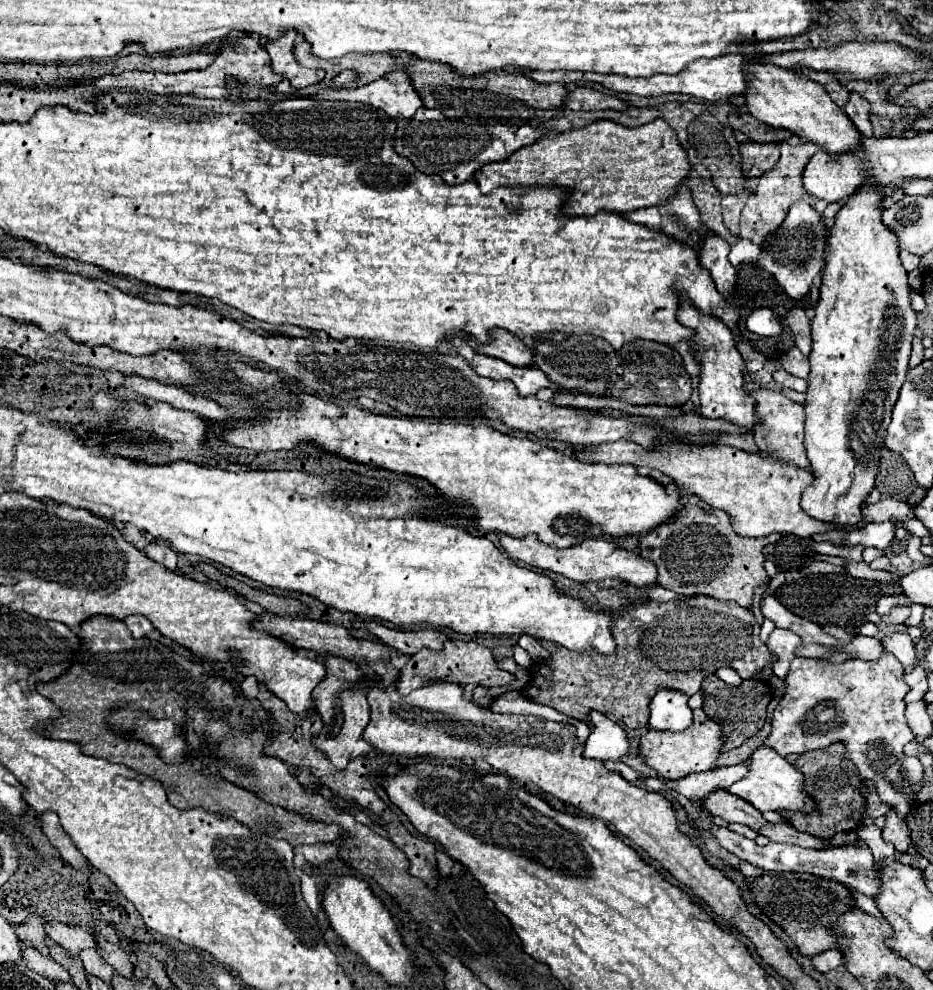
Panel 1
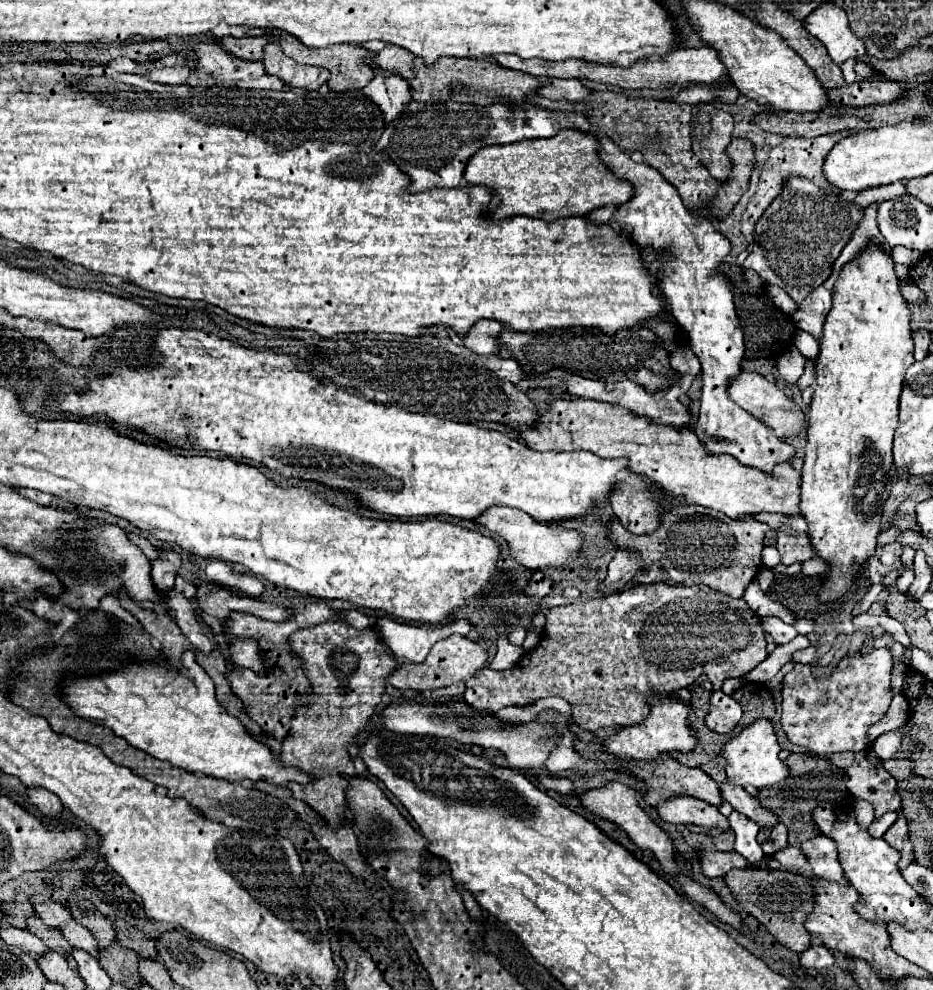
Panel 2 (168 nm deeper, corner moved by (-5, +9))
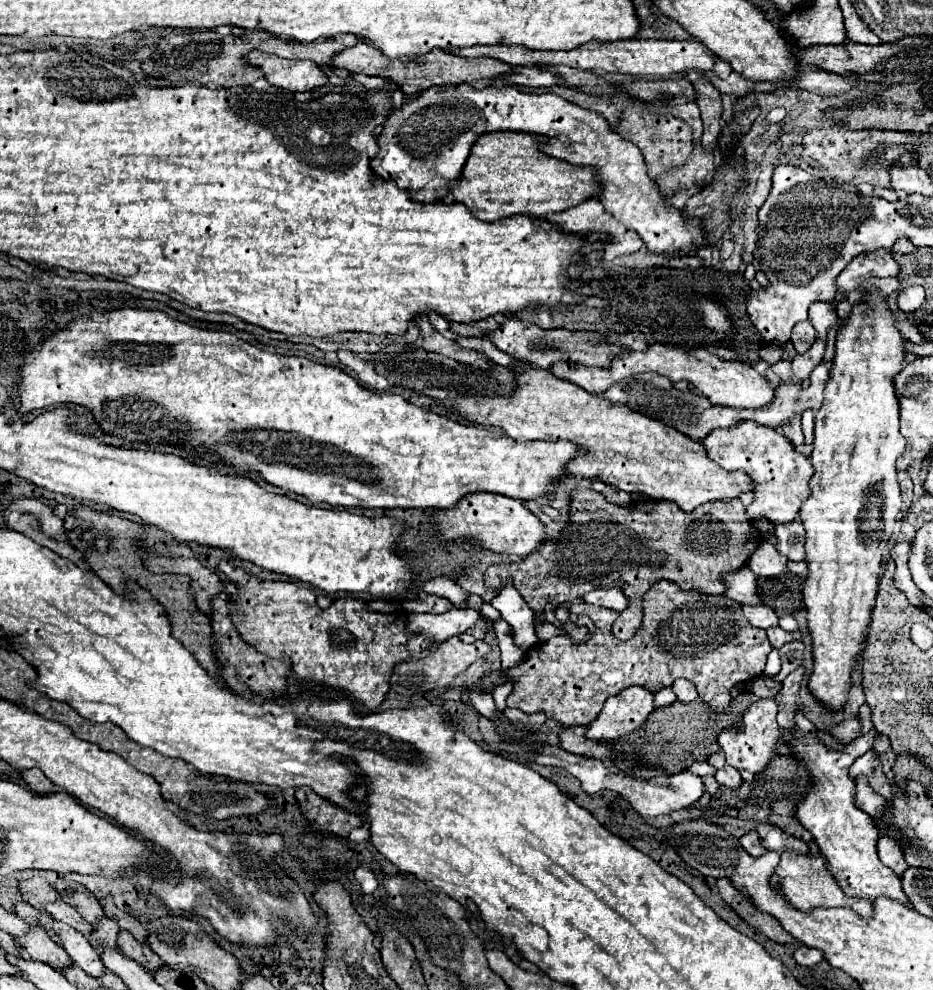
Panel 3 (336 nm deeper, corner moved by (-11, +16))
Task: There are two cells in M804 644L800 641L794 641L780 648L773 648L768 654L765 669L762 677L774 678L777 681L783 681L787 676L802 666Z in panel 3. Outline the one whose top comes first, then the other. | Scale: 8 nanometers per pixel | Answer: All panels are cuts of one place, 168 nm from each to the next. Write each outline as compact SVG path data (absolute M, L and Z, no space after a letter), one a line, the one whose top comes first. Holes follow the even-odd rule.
M797 640L785 644L778 649L782 668L779 671L779 674L774 676L774 680L783 681L791 672L793 672L793 670L802 666L801 659L803 658L804 644L800 640Z
M773 648L773 650L771 650L771 653L768 654L765 669L763 670L761 676L770 679L774 678L774 676L777 676L777 674L779 674L781 668L782 664L779 657L779 649Z

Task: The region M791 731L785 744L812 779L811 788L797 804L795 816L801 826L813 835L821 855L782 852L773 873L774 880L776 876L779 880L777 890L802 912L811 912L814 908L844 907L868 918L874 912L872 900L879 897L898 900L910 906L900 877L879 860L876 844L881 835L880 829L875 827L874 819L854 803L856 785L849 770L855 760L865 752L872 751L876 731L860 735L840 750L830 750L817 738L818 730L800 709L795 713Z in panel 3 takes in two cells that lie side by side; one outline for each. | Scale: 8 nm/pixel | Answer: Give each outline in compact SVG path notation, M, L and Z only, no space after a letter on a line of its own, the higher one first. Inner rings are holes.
M800 709L795 713L791 731L785 744L812 779L811 788L797 804L795 816L801 826L813 835L813 841L817 843L821 855L825 856L827 871L831 872L847 896L869 901L887 897L910 906L900 877L879 860L876 844L881 835L880 829L875 827L874 819L854 803L856 785L849 770L855 760L865 752L872 751L876 731L860 735L840 750L830 750L817 738L818 730Z
M782 852L781 859L775 867L773 878L777 876L779 886L777 890L784 895L784 898L797 910L811 912L814 908L851 908L853 912L864 918L872 916L874 912L872 901L866 898L850 897L843 893L837 880L827 871L825 856L812 856L811 853L805 855L794 854L793 852Z

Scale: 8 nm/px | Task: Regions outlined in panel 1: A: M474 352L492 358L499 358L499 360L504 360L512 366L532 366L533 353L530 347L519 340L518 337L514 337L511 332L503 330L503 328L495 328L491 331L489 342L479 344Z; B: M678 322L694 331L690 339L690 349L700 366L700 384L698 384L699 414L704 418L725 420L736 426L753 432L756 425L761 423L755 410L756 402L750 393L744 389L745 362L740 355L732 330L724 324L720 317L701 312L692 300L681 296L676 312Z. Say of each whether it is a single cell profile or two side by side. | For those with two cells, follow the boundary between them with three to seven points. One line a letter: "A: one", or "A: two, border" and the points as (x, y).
A: one
B: one

